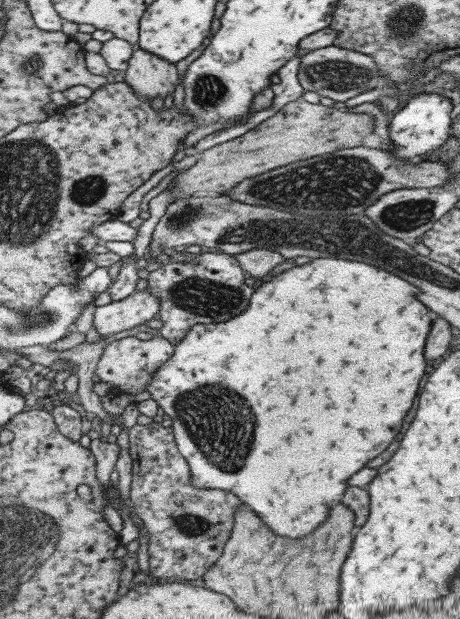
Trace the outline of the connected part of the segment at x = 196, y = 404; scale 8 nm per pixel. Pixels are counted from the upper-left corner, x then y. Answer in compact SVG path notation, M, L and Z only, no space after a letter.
M311 259L305 265L291 267L269 281L259 282L251 295L249 307L235 318L213 324L193 325L174 345L170 359L156 367L148 379L144 391L161 407L165 416L171 419L172 434L177 451L187 462L190 471L190 484L194 488L215 488L233 493L241 503L249 505L263 523L277 535L283 537L303 537L311 533L325 517L327 511L341 501L341 493L347 487L347 475L353 475L369 459L379 455L391 439L401 429L401 421L419 389L419 381L425 373L423 343L431 327L429 309L417 301L417 289L391 275L387 271L343 259Z

